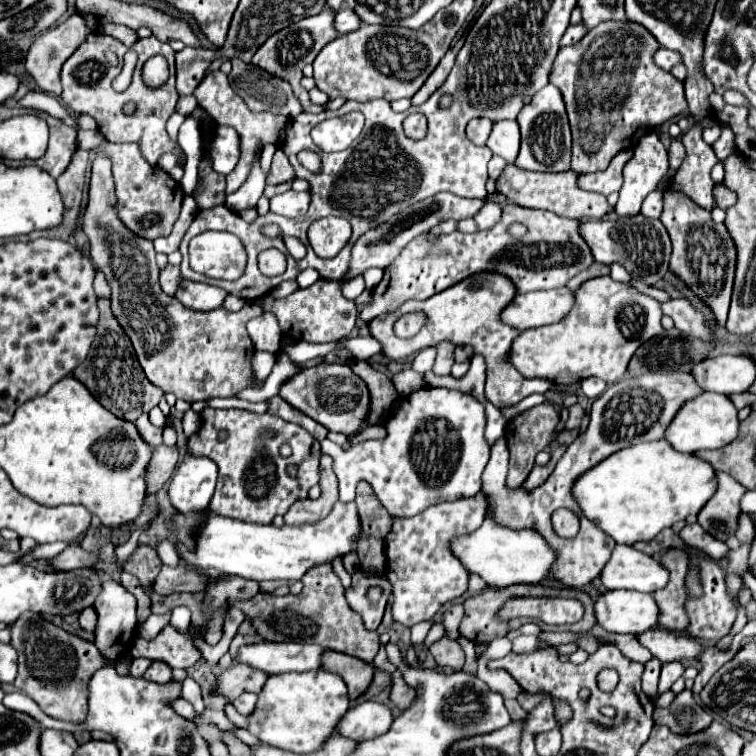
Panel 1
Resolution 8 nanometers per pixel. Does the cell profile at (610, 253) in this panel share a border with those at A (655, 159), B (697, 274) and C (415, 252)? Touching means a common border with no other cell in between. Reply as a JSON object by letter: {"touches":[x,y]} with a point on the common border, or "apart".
{"A":{"touches":[627,215]},"B":{"touches":[670,241]},"C":{"touches":[586,241]}}

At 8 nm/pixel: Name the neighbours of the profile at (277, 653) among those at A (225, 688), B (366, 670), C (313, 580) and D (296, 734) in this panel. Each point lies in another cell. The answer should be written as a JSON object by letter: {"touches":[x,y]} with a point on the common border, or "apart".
{"A":{"touches":[254,668]},"B":{"touches":[323,657]},"C":{"touches":[297,642]},"D":{"touches":[295,671]}}

